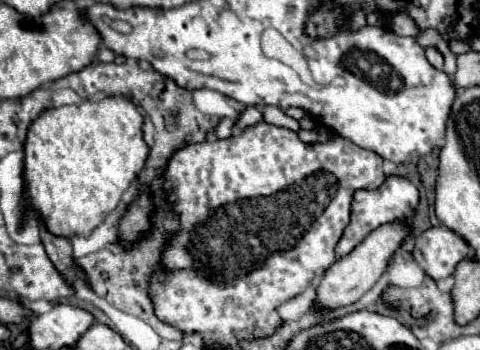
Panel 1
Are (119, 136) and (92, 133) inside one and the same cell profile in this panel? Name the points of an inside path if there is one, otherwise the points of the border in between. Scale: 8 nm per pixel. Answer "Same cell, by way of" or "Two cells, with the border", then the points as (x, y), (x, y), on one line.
Same cell, by way of (106, 138)

